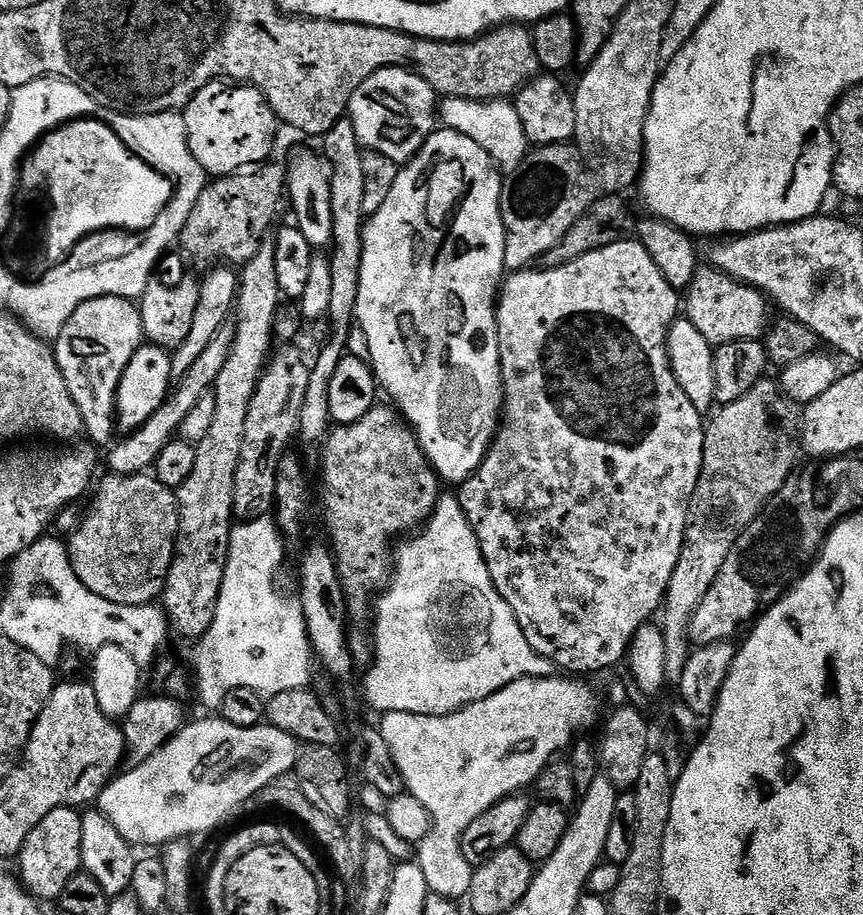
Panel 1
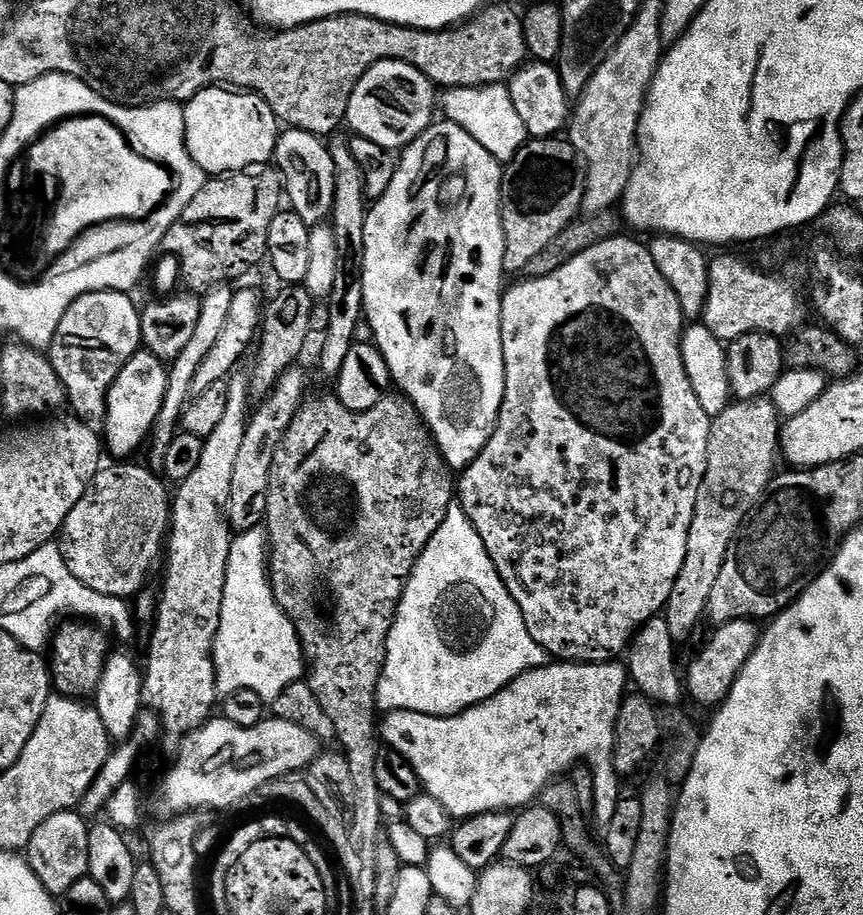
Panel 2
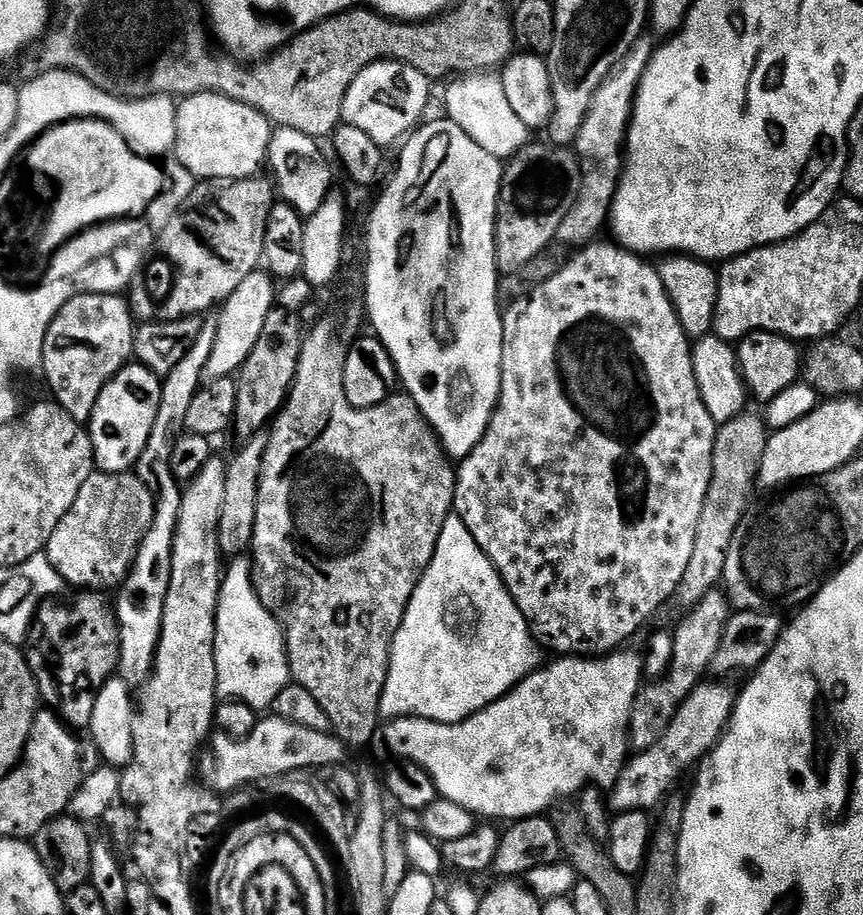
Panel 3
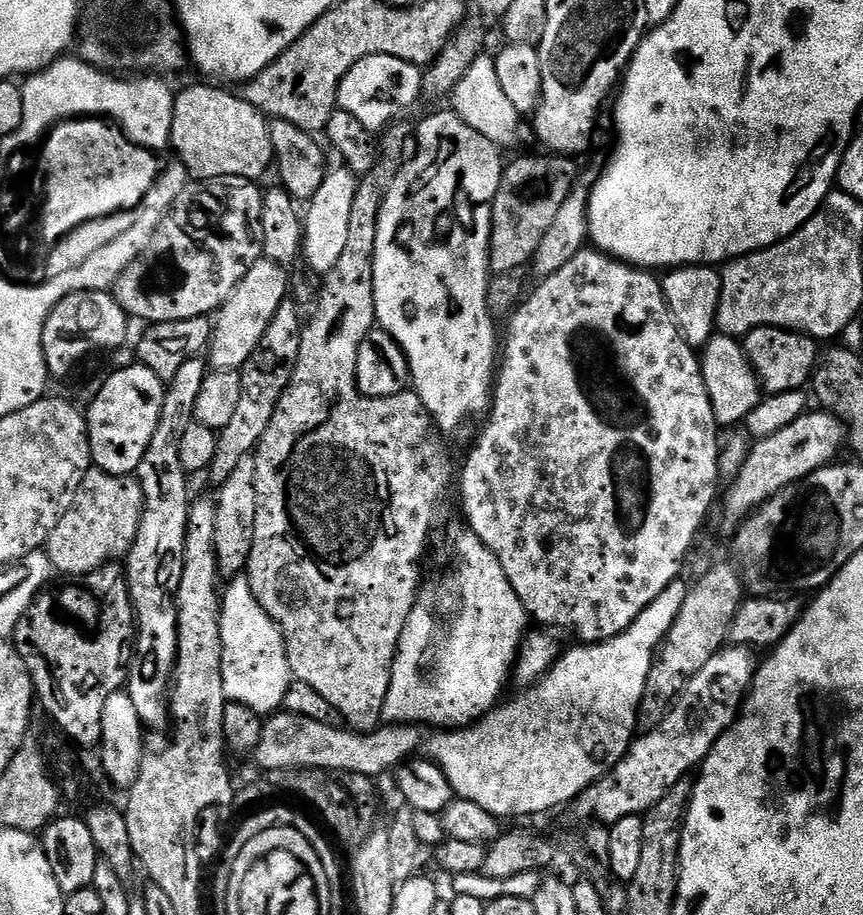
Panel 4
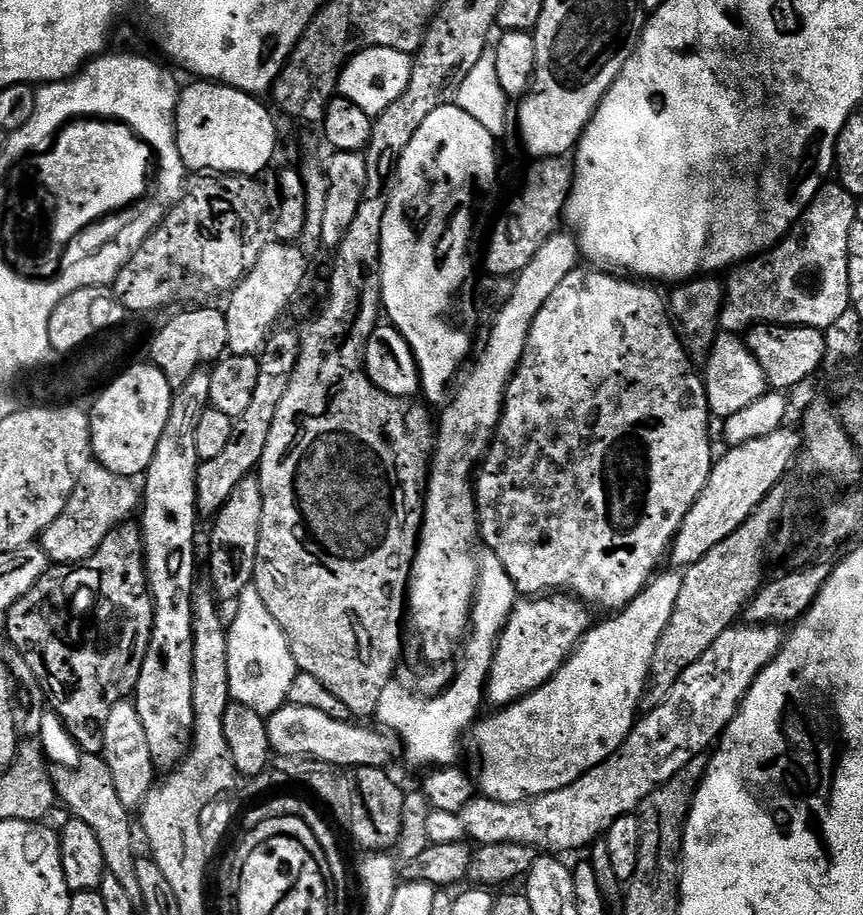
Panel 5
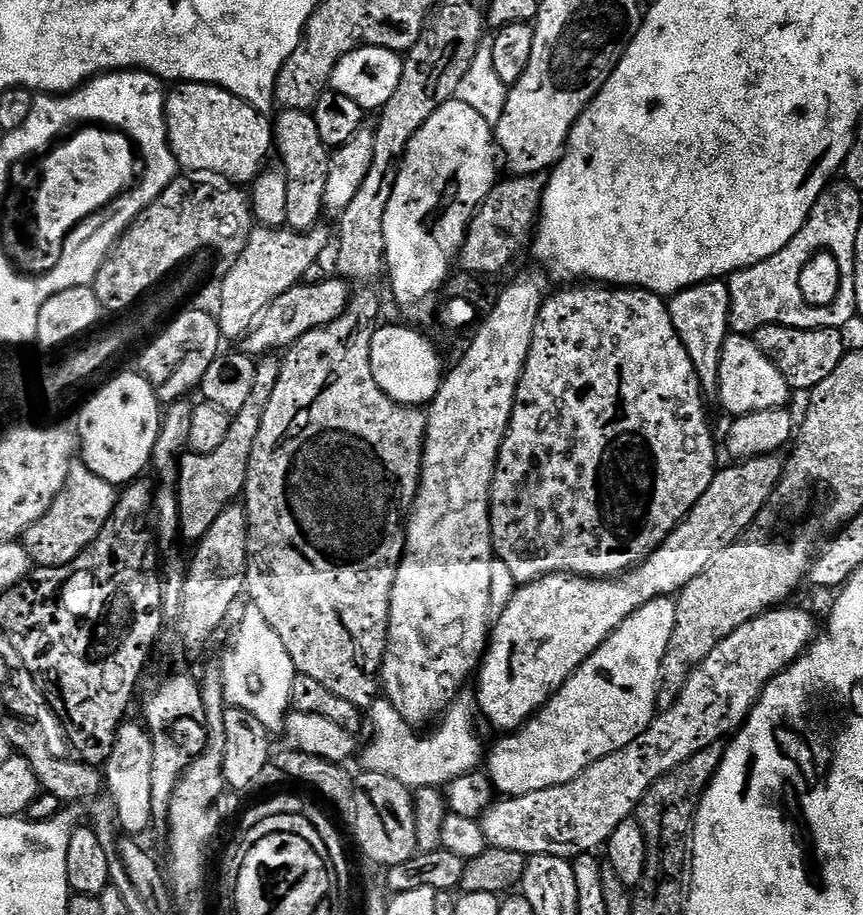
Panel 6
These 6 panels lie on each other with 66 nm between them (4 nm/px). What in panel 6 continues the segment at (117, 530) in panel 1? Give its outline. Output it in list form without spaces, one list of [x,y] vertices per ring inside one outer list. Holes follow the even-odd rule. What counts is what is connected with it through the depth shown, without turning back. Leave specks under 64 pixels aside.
[[[76,462],[68,469],[64,489],[54,498],[50,510],[34,526],[24,531],[22,543],[28,551],[31,563],[41,568],[57,568],[74,562],[78,554],[91,548],[94,538],[108,524],[110,514],[116,508],[118,492],[98,474],[94,474],[82,462]]]

